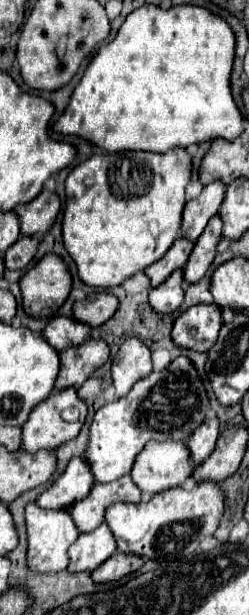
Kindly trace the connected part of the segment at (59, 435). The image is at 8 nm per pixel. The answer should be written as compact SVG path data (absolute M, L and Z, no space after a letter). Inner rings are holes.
M74 387L62 389L52 393L48 401L42 401L32 411L32 417L24 423L24 439L22 449L26 451L40 451L40 449L56 449L64 441L74 439L86 419L86 403L78 397ZM66 407L78 407L80 419L78 421L64 421L62 411Z

